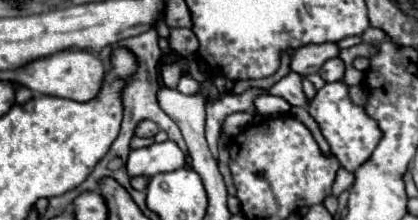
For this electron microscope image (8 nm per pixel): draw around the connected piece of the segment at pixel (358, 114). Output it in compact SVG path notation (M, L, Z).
M342 81L336 83L326 83L316 97L310 101L308 105L310 115L316 119L316 123L322 129L322 135L326 137L326 141L330 143L330 151L336 155L336 159L340 161L340 165L346 171L356 171L374 151L374 147L380 141L380 129L376 125L374 119L370 119L362 107L354 105L348 97L348 85L344 85Z

